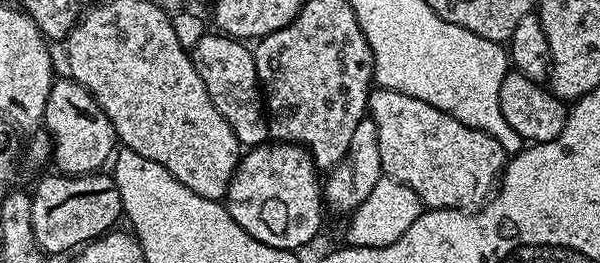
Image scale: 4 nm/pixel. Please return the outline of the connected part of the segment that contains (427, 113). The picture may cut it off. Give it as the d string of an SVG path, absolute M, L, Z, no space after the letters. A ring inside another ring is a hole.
M387 87L371 90L368 118L376 125L376 137L380 141L380 161L385 178L408 185L408 189L416 193L423 208L436 211L445 207L474 209L495 194L508 156L495 139L488 137L488 133L456 121L456 117L428 105L428 101L408 97L399 91L390 91Z

